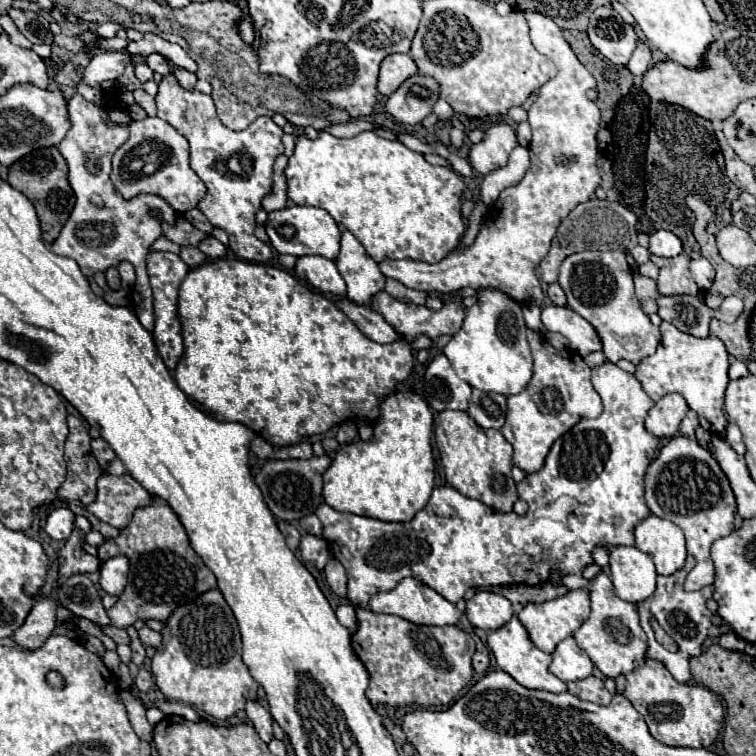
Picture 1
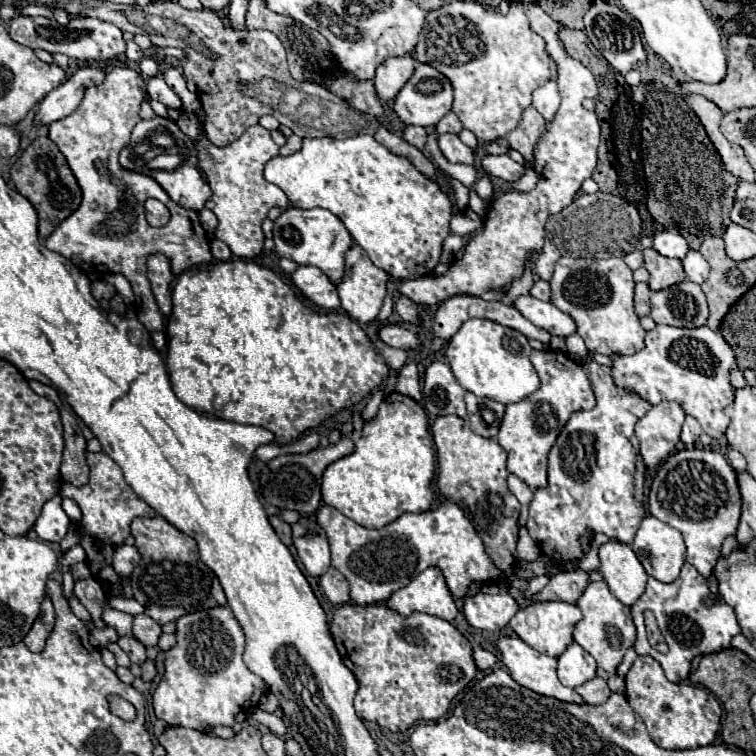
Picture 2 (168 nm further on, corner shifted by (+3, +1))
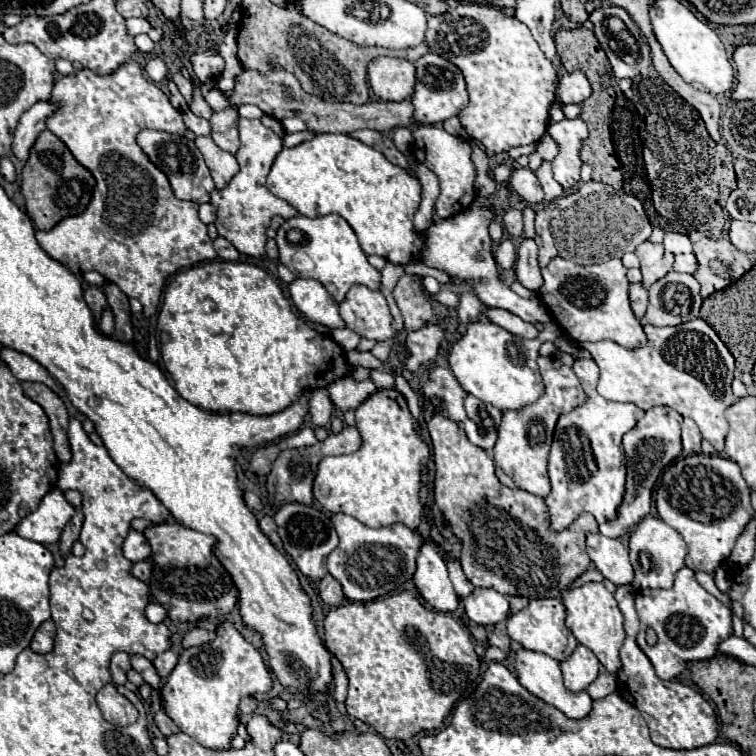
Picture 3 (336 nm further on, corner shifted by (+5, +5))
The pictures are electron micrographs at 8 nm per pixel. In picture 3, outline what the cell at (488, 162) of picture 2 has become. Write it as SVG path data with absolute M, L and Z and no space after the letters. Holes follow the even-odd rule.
M514 168L510 174L510 186L530 204L540 204L544 192L530 168Z

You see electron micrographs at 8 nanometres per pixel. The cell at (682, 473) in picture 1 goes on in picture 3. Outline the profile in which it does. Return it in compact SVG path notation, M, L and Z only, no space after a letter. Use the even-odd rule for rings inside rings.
M704 454L680 456L664 470L656 488L656 510L658 516L678 530L688 544L686 566L694 572L702 570L708 574L730 556L736 538L754 516L750 490L738 464L722 456Z

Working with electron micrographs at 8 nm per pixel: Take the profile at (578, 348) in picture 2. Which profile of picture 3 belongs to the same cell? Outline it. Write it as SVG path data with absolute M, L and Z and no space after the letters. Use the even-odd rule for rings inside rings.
M702 318L666 328L646 324L644 330L648 342L634 350L622 348L612 340L578 344L566 334L562 334L562 338L570 346L586 348L592 354L594 362L600 366L600 396L604 396L606 400L632 402L642 410L650 410L654 406L670 406L682 416L692 418L698 424L700 434L718 452L722 452L728 432L724 410L734 404L734 394L730 388L734 376L734 356Z

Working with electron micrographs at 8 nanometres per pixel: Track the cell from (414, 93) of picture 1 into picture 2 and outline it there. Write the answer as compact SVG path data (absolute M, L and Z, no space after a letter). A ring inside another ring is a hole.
M418 64L412 78L406 82L406 86L400 90L400 94L394 100L394 112L404 124L414 124L422 128L434 128L444 114L452 110L452 84L450 80L436 72L430 64Z

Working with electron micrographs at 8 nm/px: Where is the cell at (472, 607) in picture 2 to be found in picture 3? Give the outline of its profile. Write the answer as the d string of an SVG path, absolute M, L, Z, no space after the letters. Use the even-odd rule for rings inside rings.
M476 588L468 598L464 598L464 610L468 618L480 626L494 626L510 614L510 606L504 594L492 588Z

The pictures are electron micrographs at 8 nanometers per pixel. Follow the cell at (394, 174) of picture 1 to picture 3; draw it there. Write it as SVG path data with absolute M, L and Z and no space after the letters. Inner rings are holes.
M318 134L312 140L306 140L294 148L282 148L272 164L266 186L274 196L286 200L302 216L316 218L324 214L340 214L356 232L358 242L366 254L382 256L388 262L400 266L422 260L424 234L416 232L412 224L414 212L420 206L420 180L408 170L392 164L376 148L348 134Z

